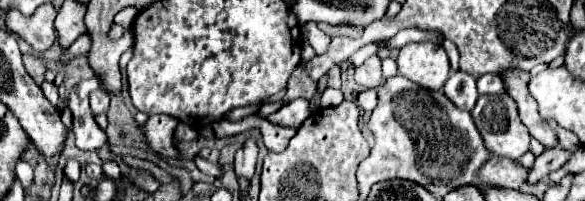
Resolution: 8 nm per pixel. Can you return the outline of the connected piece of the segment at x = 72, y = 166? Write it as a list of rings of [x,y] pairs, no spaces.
[[[67,160],[65,162],[65,168],[63,168],[63,174],[65,174],[67,180],[77,182],[79,180],[79,170],[81,170],[81,166],[79,166],[77,160]]]

